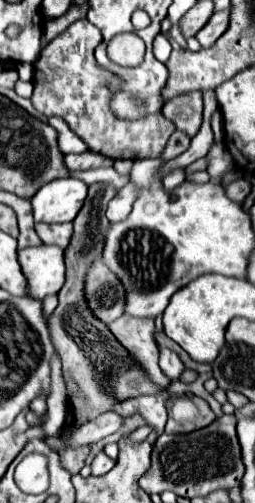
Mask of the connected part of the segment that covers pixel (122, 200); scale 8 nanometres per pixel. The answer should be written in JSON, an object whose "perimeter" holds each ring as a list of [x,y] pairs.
{"perimeter":[[[129,182],[129,184],[125,184],[119,192],[117,192],[117,196],[109,202],[109,208],[107,208],[107,218],[109,218],[109,222],[121,222],[121,220],[125,220],[127,216],[129,216],[129,210],[131,210],[131,206],[133,206],[133,198],[137,196],[137,192],[135,192],[135,186]]]}

